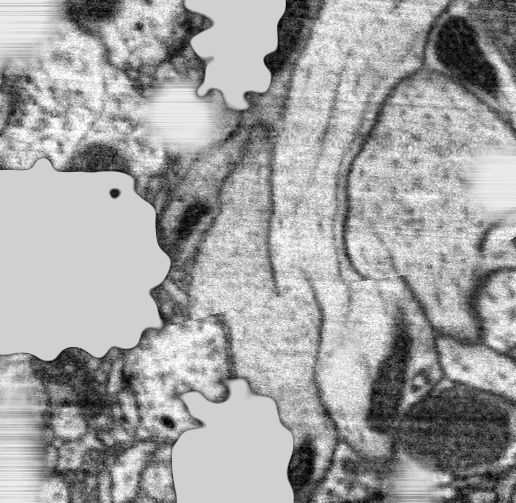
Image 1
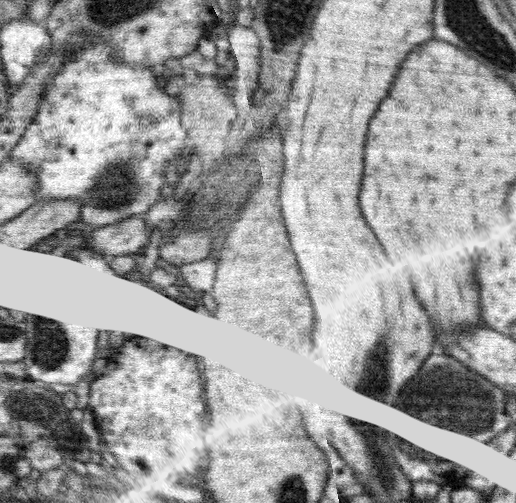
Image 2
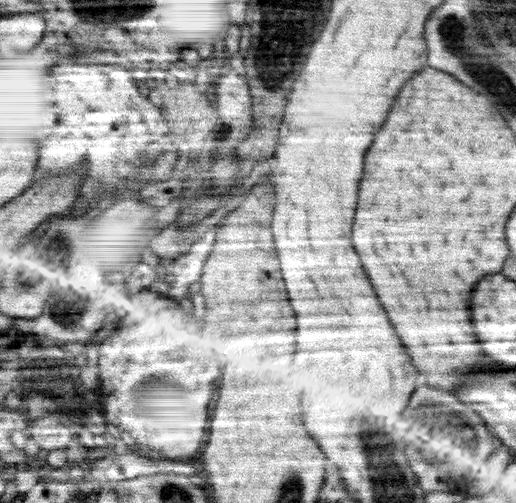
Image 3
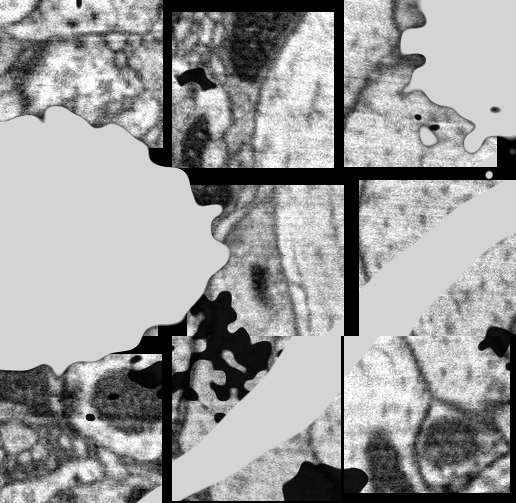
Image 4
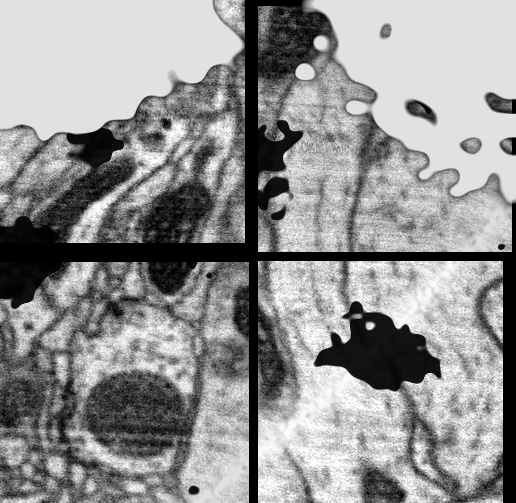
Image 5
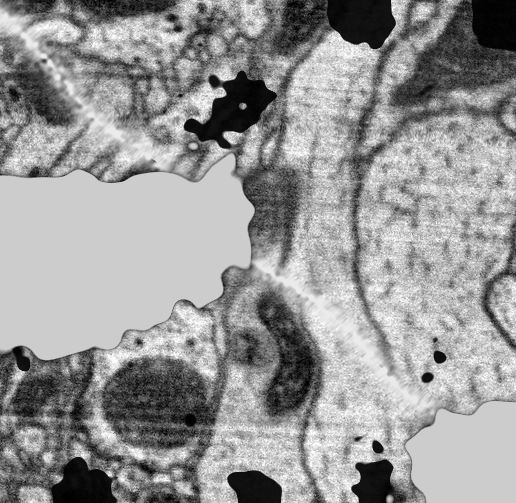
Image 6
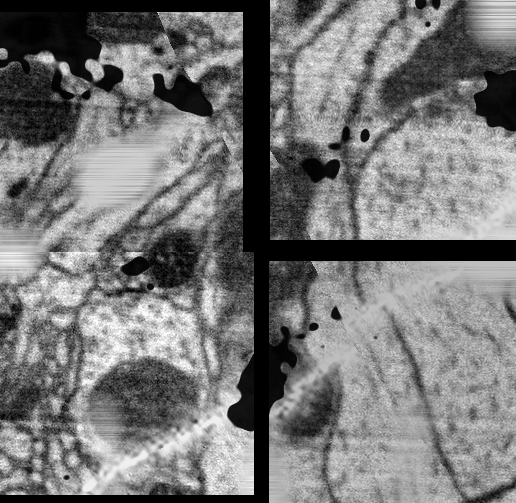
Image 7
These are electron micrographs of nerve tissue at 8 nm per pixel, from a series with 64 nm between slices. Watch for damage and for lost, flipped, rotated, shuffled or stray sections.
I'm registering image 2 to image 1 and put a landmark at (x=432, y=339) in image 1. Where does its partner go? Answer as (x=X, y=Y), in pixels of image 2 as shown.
(x=422, y=308)

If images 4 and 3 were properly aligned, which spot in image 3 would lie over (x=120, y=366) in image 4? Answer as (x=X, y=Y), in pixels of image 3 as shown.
(x=149, y=364)

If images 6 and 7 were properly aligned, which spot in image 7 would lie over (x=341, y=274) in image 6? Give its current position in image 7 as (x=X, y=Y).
(x=342, y=283)

